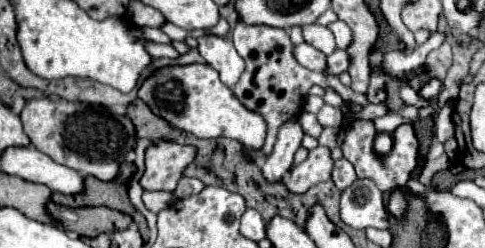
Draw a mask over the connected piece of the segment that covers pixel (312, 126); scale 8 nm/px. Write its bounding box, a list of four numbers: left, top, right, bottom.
[299,111,323,139]

